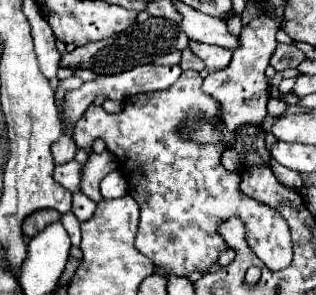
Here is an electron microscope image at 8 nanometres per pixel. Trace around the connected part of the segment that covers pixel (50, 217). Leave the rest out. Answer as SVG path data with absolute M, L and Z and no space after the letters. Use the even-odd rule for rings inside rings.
M39 210L39 212L33 212L31 216L27 216L27 220L23 222L23 234L27 238L33 238L35 234L39 234L41 230L45 230L49 224L53 222L59 222L61 220L61 214L57 210Z

